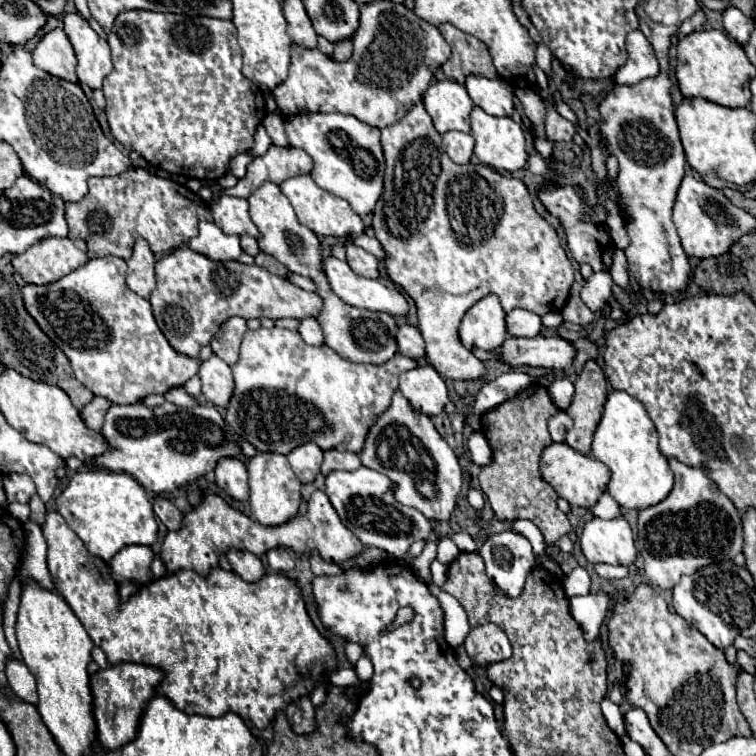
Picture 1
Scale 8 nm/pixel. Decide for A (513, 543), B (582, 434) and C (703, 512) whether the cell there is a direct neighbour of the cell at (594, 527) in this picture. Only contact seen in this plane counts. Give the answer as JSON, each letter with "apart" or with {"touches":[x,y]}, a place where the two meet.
{"A":"apart","B":"apart","C":{"touches":[636,547]}}

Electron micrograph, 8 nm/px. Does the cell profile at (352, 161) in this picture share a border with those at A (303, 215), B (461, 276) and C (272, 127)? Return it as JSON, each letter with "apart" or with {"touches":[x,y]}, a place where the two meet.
{"A":{"touches":[334,195]},"B":{"touches":[383,171]},"C":{"touches":[285,132]}}

